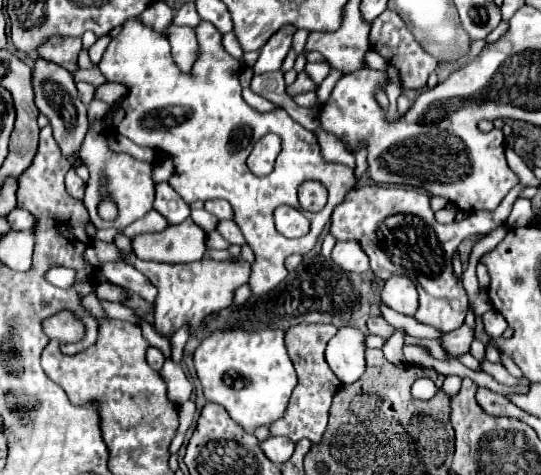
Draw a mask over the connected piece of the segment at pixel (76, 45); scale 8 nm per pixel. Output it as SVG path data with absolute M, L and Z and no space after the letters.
M51 38L47 46L39 48L41 58L51 60L67 70L77 70L77 54L81 52L81 38Z

